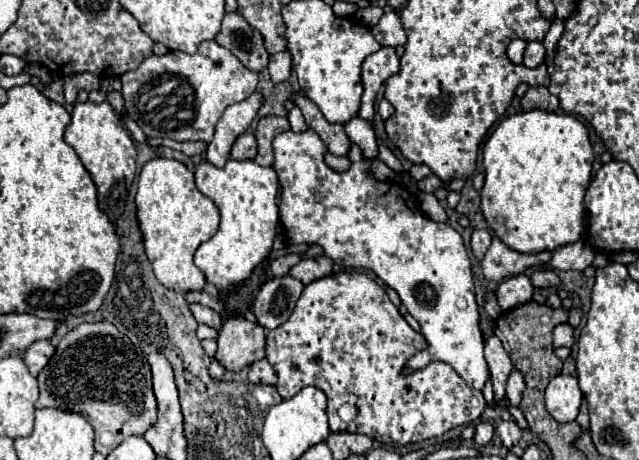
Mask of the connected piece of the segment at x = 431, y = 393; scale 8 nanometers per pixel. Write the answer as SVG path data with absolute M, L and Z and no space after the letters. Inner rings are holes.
M337 272L307 284L289 320L267 332L267 360L277 370L277 392L283 400L293 398L305 386L315 386L327 394L331 432L359 432L381 444L401 440L399 422L413 410L419 410L423 416L413 434L413 442L421 442L443 436L455 426L467 426L475 422L487 406L481 390L469 388L465 380L461 380L461 376L457 376L457 372L445 362L433 360L425 370L417 370L411 376L401 376L407 358L423 348L427 348L425 338L405 322L401 312L387 298L383 286L361 272ZM341 408L351 408L355 414L345 422L345 418L339 416Z

